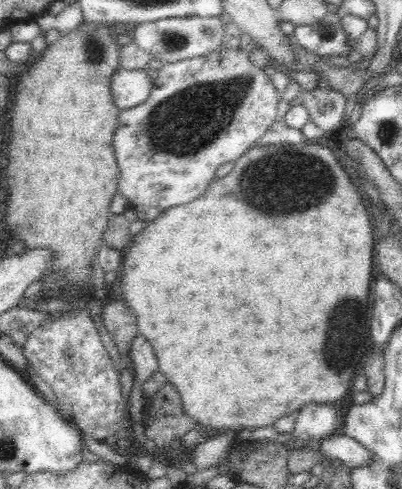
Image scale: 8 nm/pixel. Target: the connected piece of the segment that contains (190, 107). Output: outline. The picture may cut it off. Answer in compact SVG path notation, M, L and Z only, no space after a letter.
M218 47L216 50L207 52L204 56L185 58L184 60L163 63L157 70L157 76L152 80L150 94L143 104L127 110L121 110L118 116L118 128L113 136L114 155L119 168L117 191L120 191L127 200L128 208L132 209L140 220L153 221L162 211L180 204L188 204L190 200L196 200L204 188L214 180L216 169L221 164L234 162L241 154L244 154L254 145L263 134L278 121L277 107L281 100L281 94L271 81L271 77L264 72L262 67L255 66L250 61L250 49Z

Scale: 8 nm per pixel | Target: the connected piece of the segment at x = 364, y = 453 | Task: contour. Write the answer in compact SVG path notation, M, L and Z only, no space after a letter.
M343 434L330 436L320 444L321 463L326 464L333 460L344 463L350 469L358 466L368 466L372 462L372 452L366 446Z

